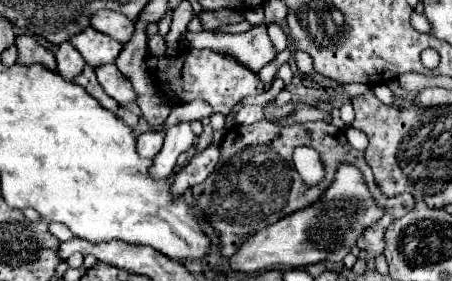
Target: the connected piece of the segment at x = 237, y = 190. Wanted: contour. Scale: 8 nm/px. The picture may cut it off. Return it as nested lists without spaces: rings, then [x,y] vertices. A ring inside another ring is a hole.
[[[260,120],[250,126],[234,126],[226,132],[220,152],[222,152],[222,156],[220,156],[218,168],[202,184],[192,188],[192,196],[196,198],[198,206],[208,216],[210,224],[220,232],[222,254],[228,258],[242,246],[242,242],[248,236],[254,236],[258,230],[316,202],[322,196],[322,190],[324,190],[322,186],[332,184],[334,170],[338,168],[338,164],[342,160],[350,162],[358,170],[362,170],[376,202],[380,202],[386,208],[386,216],[376,226],[368,228],[364,232],[364,236],[360,236],[360,240],[358,240],[358,248],[366,250],[370,258],[376,258],[384,252],[384,232],[386,232],[388,224],[394,218],[402,218],[404,214],[408,214],[416,204],[414,196],[410,196],[410,194],[398,194],[398,196],[386,198],[380,192],[378,184],[374,182],[372,170],[364,160],[364,152],[352,148],[346,140],[346,132],[328,122],[276,126],[268,120]],[[298,146],[310,146],[322,156],[322,164],[326,168],[326,176],[324,176],[322,184],[316,184],[314,188],[306,188],[306,184],[302,184],[302,178],[298,176],[294,162],[292,162],[292,152]]]

